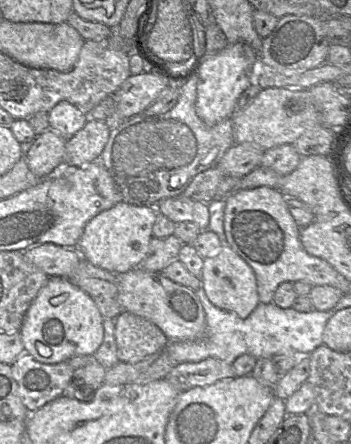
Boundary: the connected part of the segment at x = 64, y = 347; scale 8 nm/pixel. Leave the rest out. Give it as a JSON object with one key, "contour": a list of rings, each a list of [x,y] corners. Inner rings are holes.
{"contour":[[[49,277],[27,310],[20,330],[25,352],[44,364],[94,355],[103,342],[104,327],[94,300],[67,278]]]}

